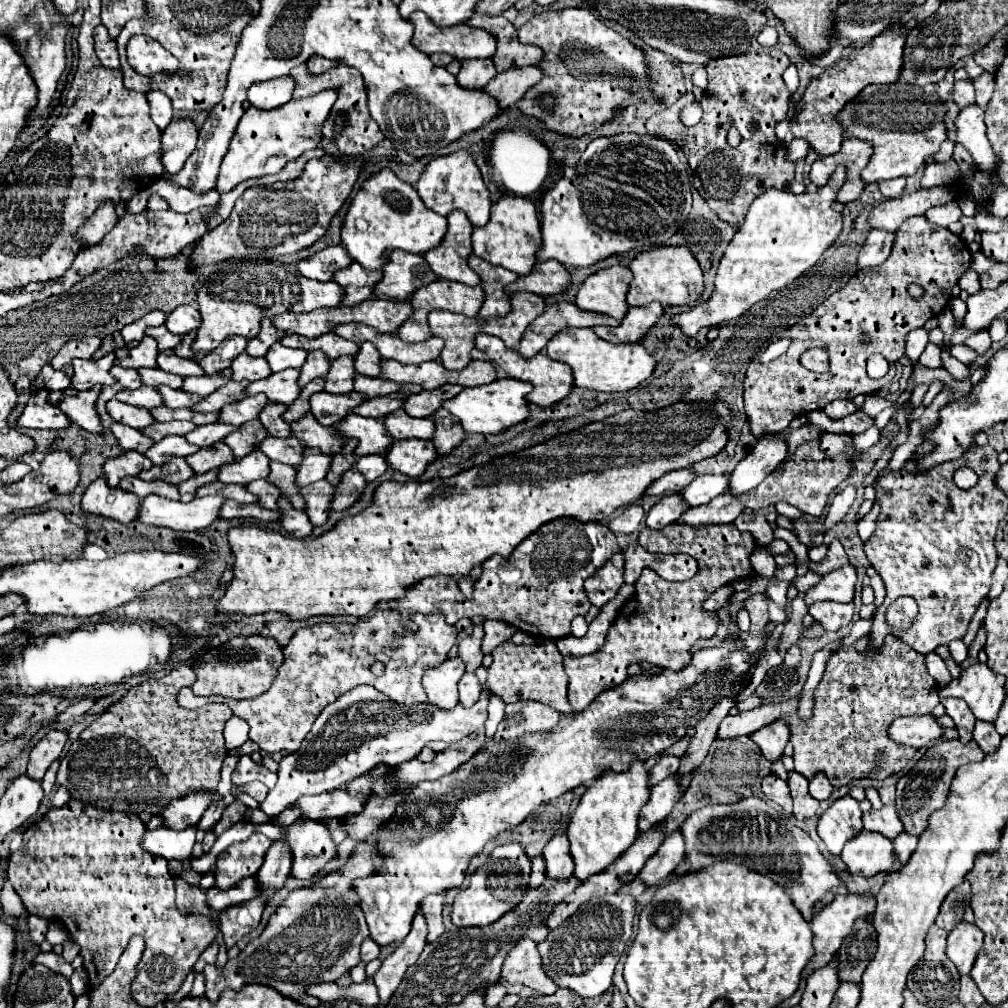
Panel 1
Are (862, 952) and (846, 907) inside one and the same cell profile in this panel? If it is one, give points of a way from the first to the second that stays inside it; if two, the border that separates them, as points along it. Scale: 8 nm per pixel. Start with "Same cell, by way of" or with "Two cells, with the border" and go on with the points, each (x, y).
Two cells, with the border (835, 958), (837, 951), (841, 946), (841, 943), (850, 935), (850, 932), (853, 930), (854, 924), (857, 922), (857, 919), (866, 917), (871, 918)

